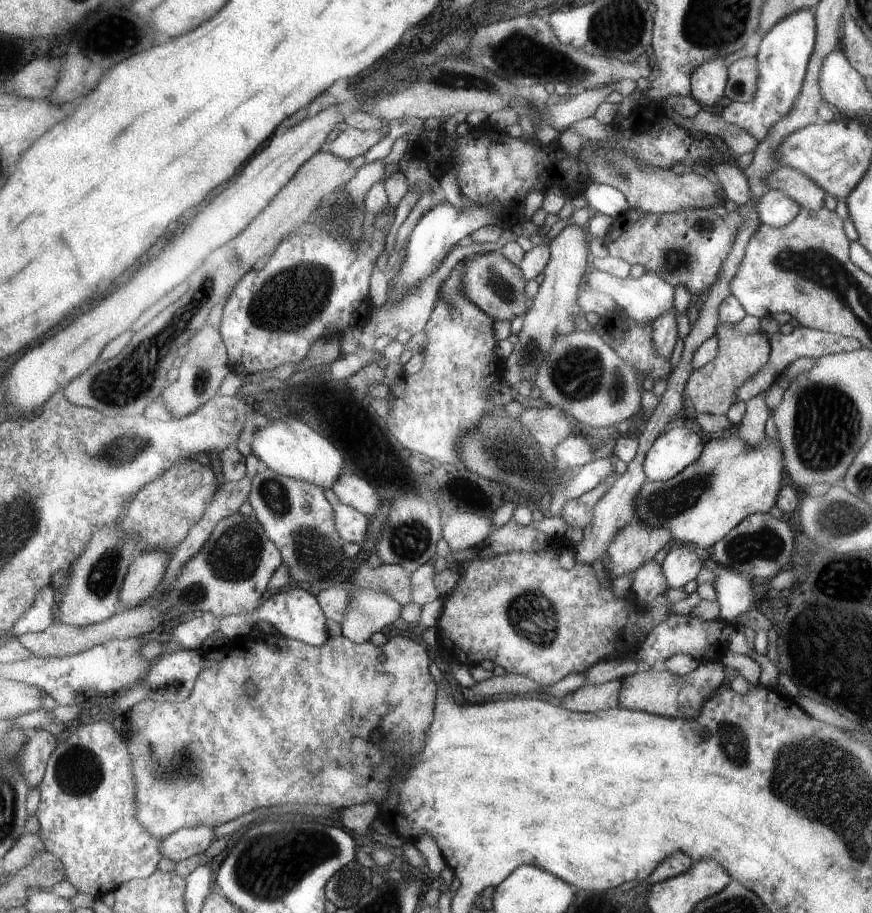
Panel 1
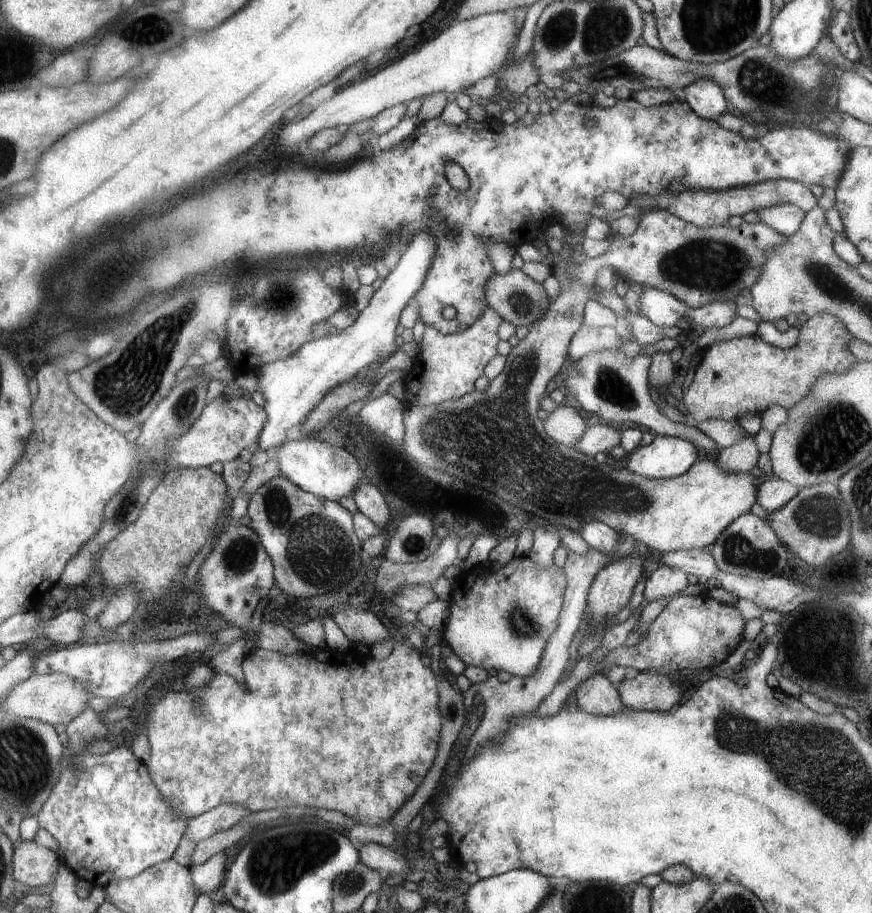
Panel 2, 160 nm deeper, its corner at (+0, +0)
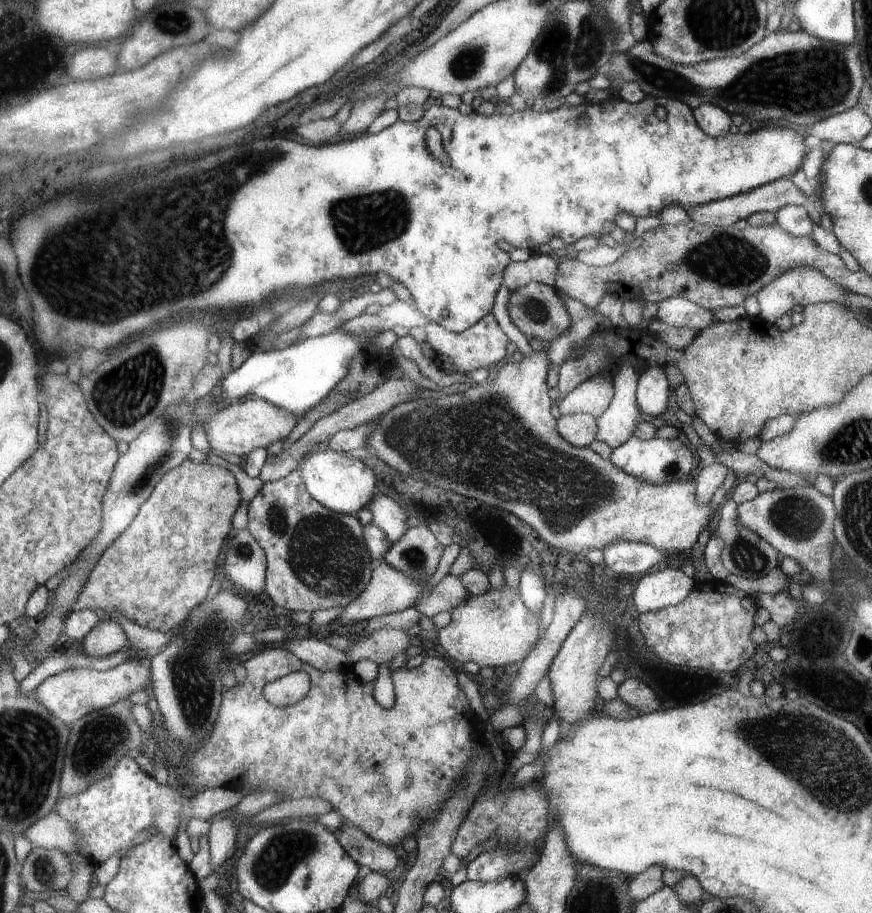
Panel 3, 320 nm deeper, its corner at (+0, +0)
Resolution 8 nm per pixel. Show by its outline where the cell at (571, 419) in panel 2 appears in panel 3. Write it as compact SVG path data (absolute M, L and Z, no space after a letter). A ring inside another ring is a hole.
M587 413L561 416L558 420L559 434L575 447L586 447L597 439L597 419Z

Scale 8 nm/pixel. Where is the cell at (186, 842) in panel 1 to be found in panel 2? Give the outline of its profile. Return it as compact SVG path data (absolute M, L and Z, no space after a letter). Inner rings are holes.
M223 803L190 820L186 836L194 843L212 837L242 821L253 812L248 806L239 803Z

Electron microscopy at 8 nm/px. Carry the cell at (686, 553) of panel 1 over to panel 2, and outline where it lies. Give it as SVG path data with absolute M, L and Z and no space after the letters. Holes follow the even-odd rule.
M663 564L648 572L642 593L643 601L651 602L658 598L672 599L687 586L687 575L679 569Z

